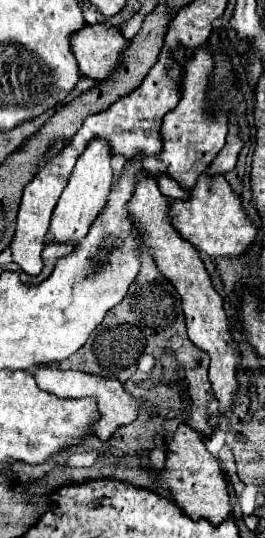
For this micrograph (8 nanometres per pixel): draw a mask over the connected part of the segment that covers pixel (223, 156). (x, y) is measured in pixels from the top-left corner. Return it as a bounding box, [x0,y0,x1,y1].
[207,121,243,175]

